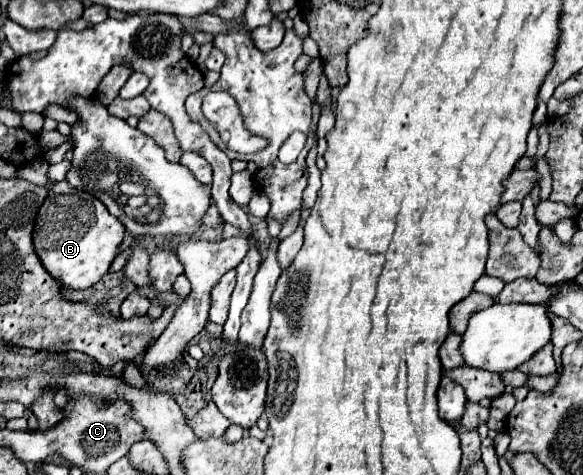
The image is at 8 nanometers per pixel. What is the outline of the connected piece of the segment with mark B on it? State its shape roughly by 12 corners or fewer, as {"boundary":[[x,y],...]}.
{"boundary":[[62,180],[32,242],[72,290],[108,272],[124,232],[100,200]]}

